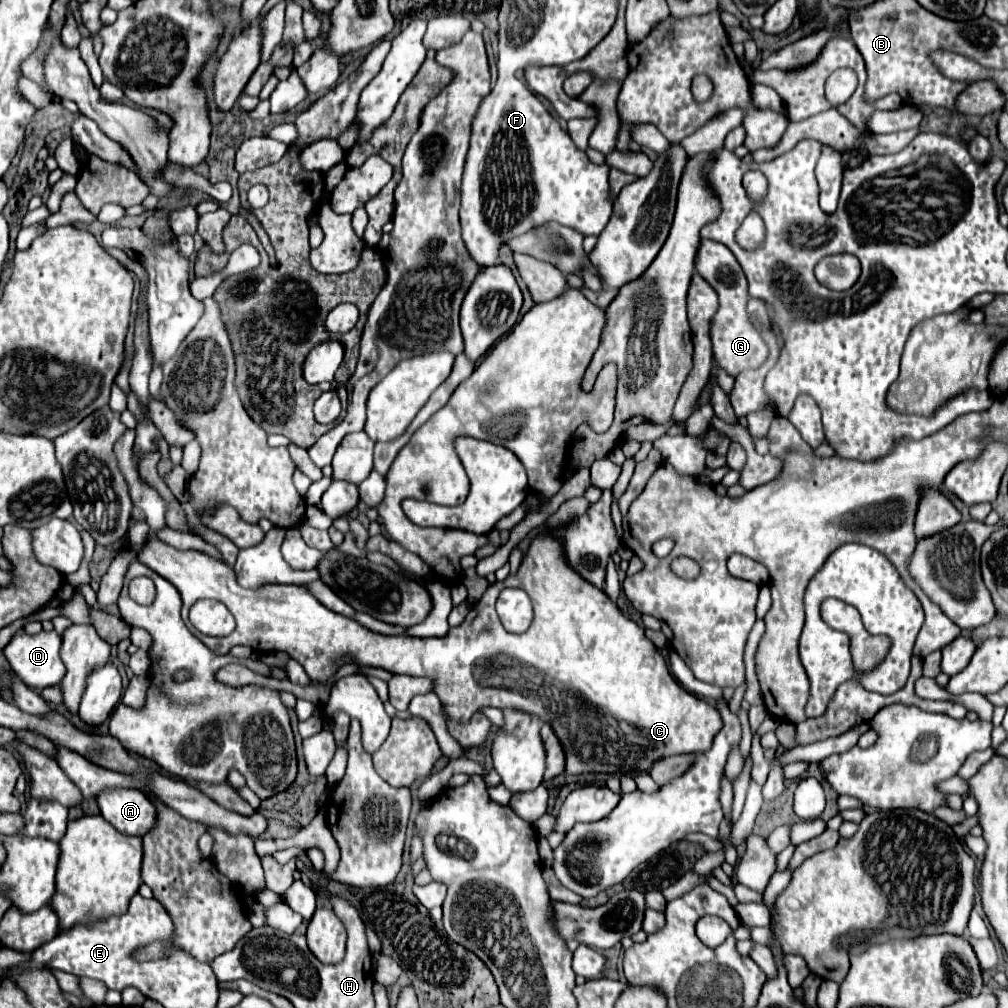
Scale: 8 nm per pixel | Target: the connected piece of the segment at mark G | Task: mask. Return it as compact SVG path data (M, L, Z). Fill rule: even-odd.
M701 240L701 248L697 252L697 272L717 290L719 294L719 310L715 318L711 320L711 342L713 342L713 356L715 362L729 372L731 376L737 376L743 370L757 368L765 362L769 356L769 348L765 346L765 340L761 338L761 332L753 326L749 314L747 314L747 278L741 270L741 264L733 256L733 252L719 242L713 240Z

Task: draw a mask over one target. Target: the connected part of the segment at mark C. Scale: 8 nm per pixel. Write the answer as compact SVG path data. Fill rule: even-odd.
M539 534L525 554L521 568L515 576L507 576L503 582L497 582L487 588L483 598L471 608L463 624L449 628L445 636L439 638L409 638L409 636L383 636L375 634L353 618L341 616L325 608L307 586L287 586L287 584L265 584L257 590L249 590L237 584L233 568L225 562L217 562L215 558L195 552L195 550L177 550L163 544L157 538L149 538L149 542L139 550L139 560L149 566L153 572L169 580L183 598L183 622L189 630L211 650L217 654L227 654L229 648L243 644L253 648L255 652L287 652L293 660L297 660L311 680L327 680L335 668L333 660L345 652L357 656L357 662L363 666L385 668L393 674L407 676L425 676L433 682L433 692L447 706L447 712L461 722L467 722L477 708L509 708L517 712L533 714L535 718L547 722L555 736L559 738L565 750L565 774L635 774L649 772L653 762L673 756L673 754L699 754L707 752L713 744L715 734L723 728L723 720L713 704L707 700L699 700L695 694L687 692L681 684L677 684L667 668L665 658L655 648L653 642L645 636L645 630L637 626L631 618L623 616L617 606L607 598L607 594L589 582L581 580L567 564L561 554L561 542L557 538L549 538L549 534ZM507 588L523 588L531 600L535 618L527 632L511 634L503 628L501 620L495 612L497 594ZM215 598L223 602L233 614L237 626L229 636L213 638L205 636L189 624L187 612L191 600Z

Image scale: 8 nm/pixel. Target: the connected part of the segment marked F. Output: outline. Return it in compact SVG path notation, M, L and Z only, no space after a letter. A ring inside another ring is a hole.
M499 76L491 94L481 102L481 108L473 120L471 148L467 152L463 186L461 186L461 236L469 250L469 256L481 266L499 264L501 246L509 238L525 234L541 224L559 222L579 230L585 236L599 236L609 222L609 166L597 166L589 162L571 136L557 124L547 112L541 100L515 76Z

